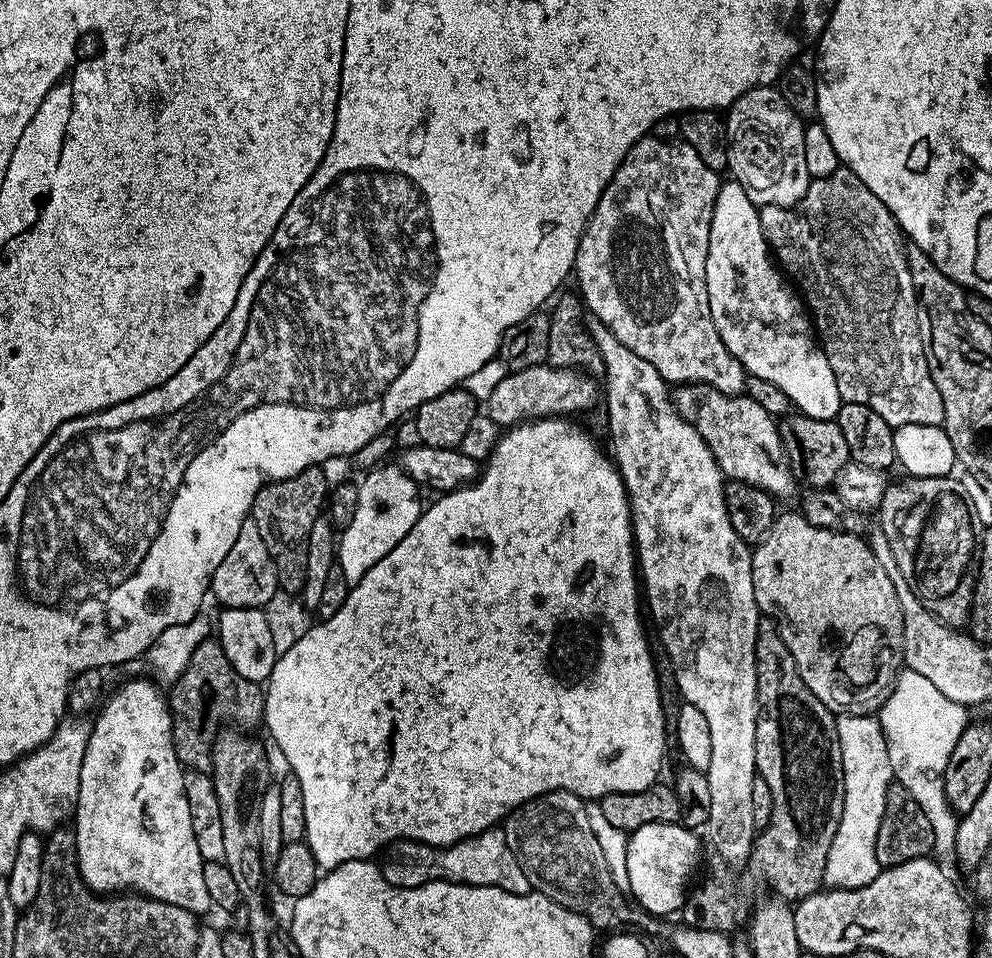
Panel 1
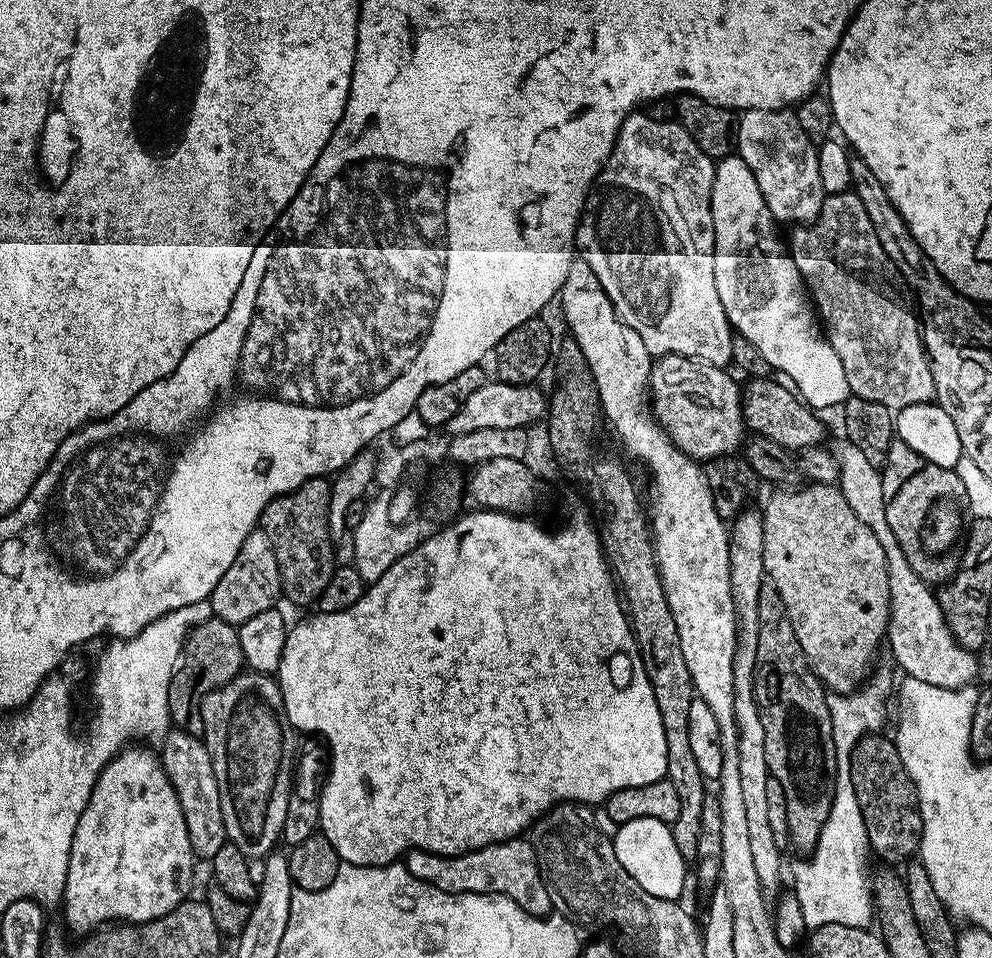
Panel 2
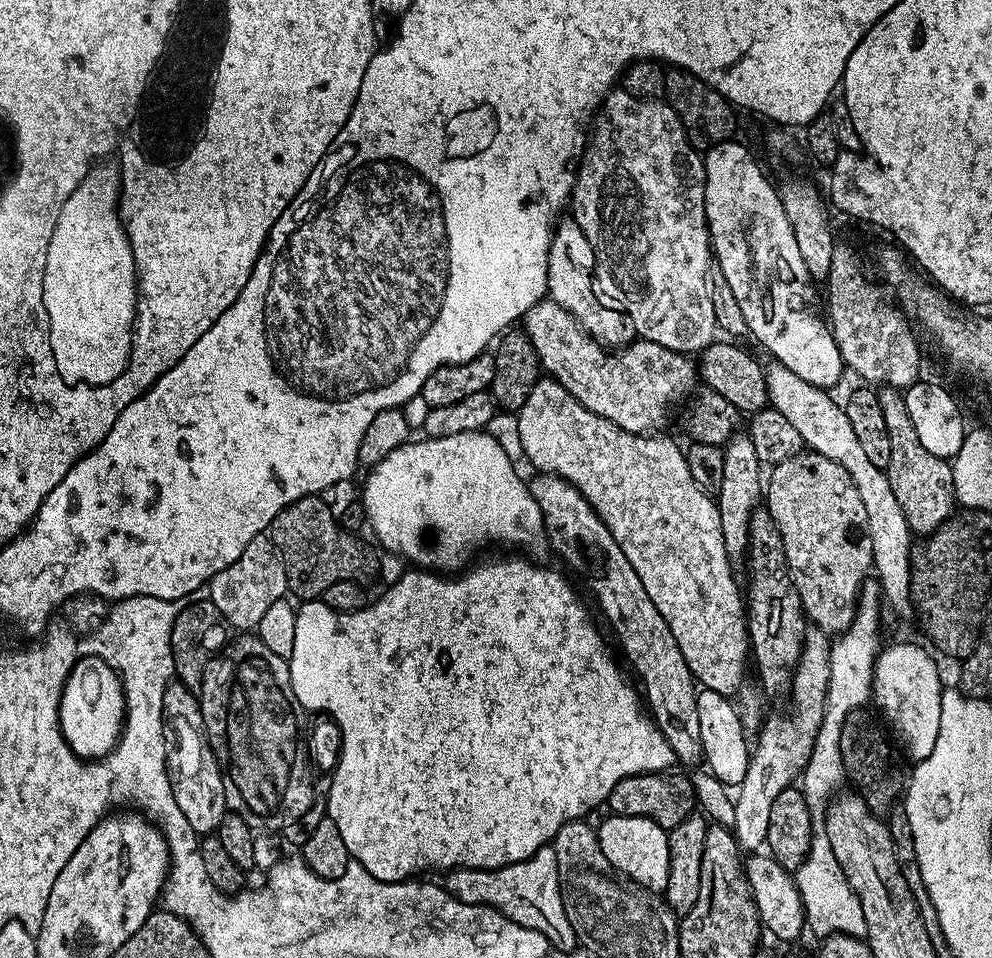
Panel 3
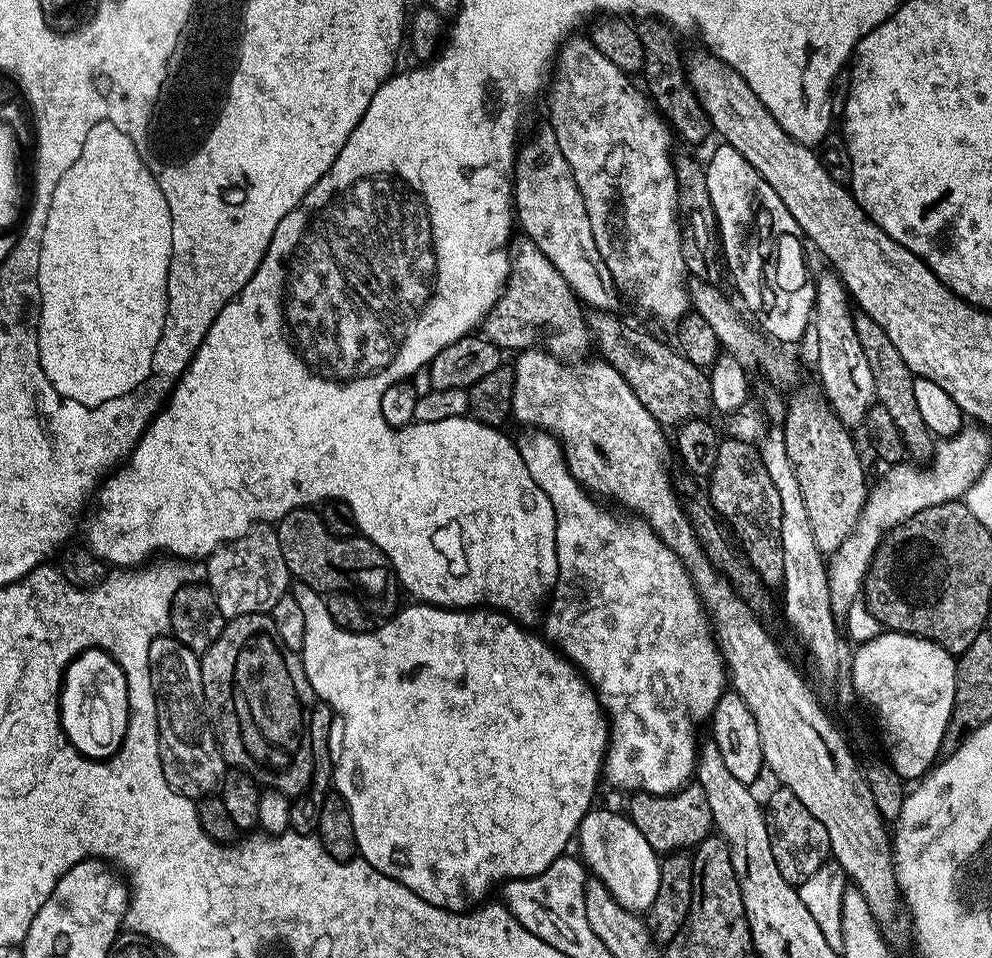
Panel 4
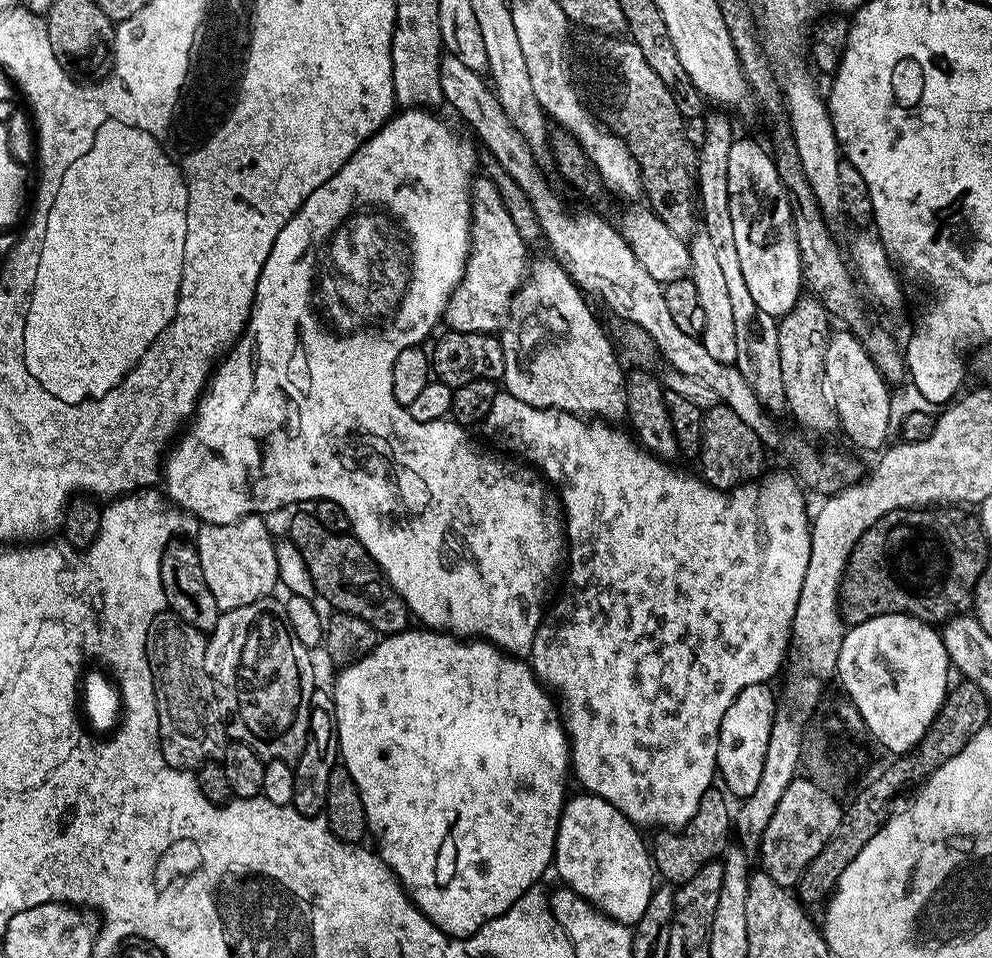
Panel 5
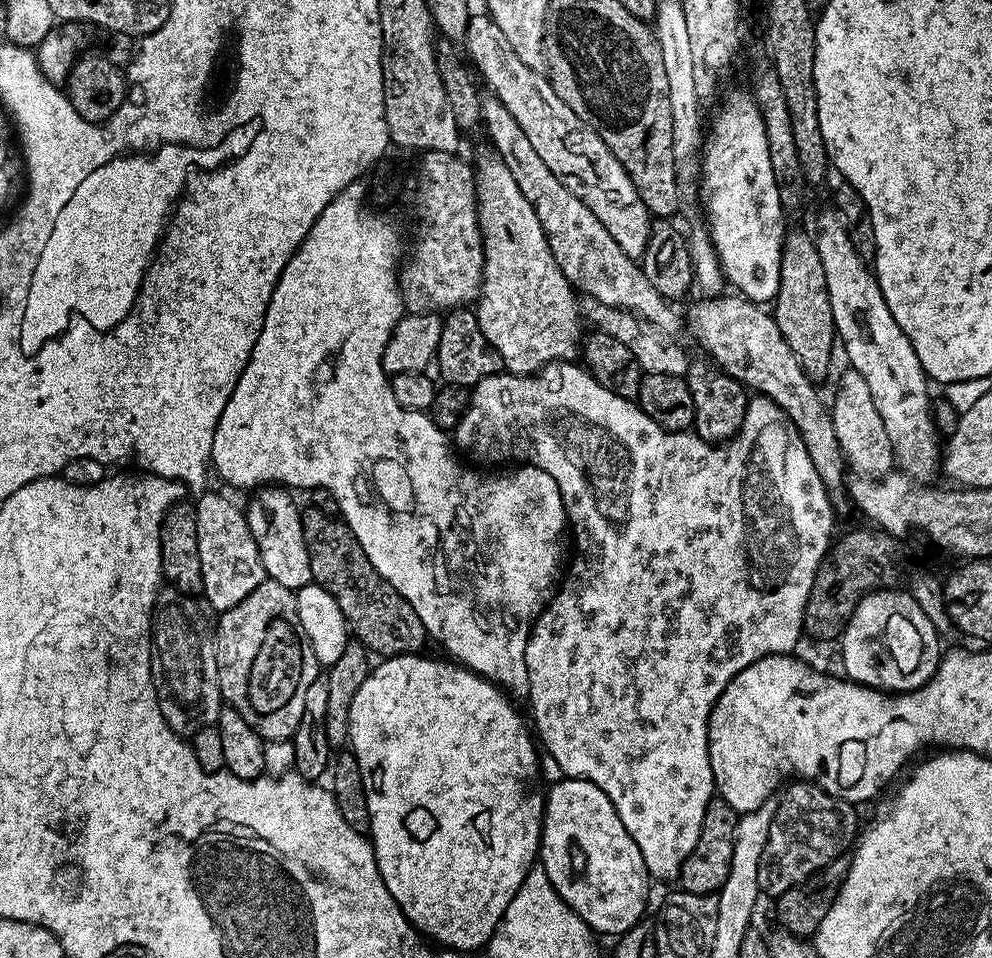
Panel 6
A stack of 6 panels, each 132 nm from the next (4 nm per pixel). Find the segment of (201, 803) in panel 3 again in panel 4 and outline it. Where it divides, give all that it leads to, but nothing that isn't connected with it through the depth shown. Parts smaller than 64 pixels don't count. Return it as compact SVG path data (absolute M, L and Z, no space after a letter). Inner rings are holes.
M171 634L153 639L148 655L152 669L152 689L158 714L160 757L166 782L177 792L196 802L219 789L226 771L224 757L216 747L212 725L206 722L206 705L200 656Z

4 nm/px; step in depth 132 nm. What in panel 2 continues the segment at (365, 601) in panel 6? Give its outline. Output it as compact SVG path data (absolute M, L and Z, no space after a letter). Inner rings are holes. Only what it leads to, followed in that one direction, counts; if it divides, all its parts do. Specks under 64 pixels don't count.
M315 476L285 496L271 500L260 516L259 527L266 538L270 538L274 558L278 558L283 599L288 599L292 604L315 605L322 590L326 590L326 582L330 582L332 577L334 537L328 533L331 493L331 483L325 477Z

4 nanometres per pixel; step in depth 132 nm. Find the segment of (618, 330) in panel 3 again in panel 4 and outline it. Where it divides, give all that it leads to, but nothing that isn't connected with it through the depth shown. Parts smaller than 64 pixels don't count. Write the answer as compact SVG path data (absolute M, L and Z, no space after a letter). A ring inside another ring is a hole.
M544 126L541 132L526 140L517 151L514 169L514 216L519 231L530 237L534 246L554 262L558 274L566 278L577 300L589 309L615 313L621 297L606 262L602 262L602 254L598 254L598 246L594 246L586 202L582 202L582 190L578 190L578 182L574 182L570 162L562 158L551 127Z

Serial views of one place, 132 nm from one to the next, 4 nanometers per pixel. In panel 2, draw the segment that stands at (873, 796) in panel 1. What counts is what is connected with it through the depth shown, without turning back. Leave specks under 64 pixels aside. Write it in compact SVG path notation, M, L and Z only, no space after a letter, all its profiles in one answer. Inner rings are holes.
M891 663L875 665L874 671L867 677L855 692L832 694L828 698L828 709L832 719L832 733L834 734L834 746L836 747L836 789L834 790L834 802L830 806L830 814L822 826L822 834L818 834L818 842L811 849L809 858L805 864L796 868L796 900L800 903L800 916L808 930L815 930L822 926L837 924L838 926L854 926L855 928L868 928L871 920L874 920L874 897L870 887L870 875L868 876L868 835L862 818L862 810L858 806L858 794L854 794L854 782L850 778L850 766L852 765L852 753L857 744L861 743L873 730L880 730L888 720L888 695L893 695Z

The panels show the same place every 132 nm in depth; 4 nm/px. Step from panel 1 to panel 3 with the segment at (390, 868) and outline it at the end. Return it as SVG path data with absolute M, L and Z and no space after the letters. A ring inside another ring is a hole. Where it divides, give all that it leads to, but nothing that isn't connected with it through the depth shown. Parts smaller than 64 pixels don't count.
M551 846L539 848L529 860L521 864L507 864L501 868L453 868L443 873L442 887L463 904L485 904L498 910L510 922L535 932L556 938L564 920L564 903L560 893L558 858Z

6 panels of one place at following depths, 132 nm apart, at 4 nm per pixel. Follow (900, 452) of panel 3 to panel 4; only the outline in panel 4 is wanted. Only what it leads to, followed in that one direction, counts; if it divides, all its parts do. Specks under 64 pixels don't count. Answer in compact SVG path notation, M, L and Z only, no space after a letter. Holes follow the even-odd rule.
M856 310L853 311L852 321L854 330L858 330L858 342L862 342L862 354L866 354L866 363L870 366L870 374L874 378L876 403L886 406L890 418L894 418L894 426L898 426L905 453L916 462L931 461L934 455L934 437L926 422L922 422L922 413L918 411L918 401L914 398L914 382L917 377L913 376L910 366L902 362L902 354L898 354L886 330L882 330L882 326L874 322L874 318Z

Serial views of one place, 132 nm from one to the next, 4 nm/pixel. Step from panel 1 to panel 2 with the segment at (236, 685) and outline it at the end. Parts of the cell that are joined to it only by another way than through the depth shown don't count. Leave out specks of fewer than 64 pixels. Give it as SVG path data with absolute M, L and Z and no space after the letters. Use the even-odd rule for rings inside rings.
M213 618L190 629L188 636L184 639L182 659L176 665L170 682L168 714L171 723L181 732L200 736L204 731L200 709L202 698L233 680L244 667L244 655L237 625Z

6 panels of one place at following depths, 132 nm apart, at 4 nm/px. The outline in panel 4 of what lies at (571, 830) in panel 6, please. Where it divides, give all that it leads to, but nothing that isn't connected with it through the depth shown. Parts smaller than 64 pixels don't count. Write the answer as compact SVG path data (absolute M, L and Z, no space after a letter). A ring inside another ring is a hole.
M596 806L582 818L578 829L578 844L579 840L581 852L579 852L579 855L582 857L583 863L591 871L592 868L596 871L593 873L608 885L608 890L612 893L614 899L628 912L647 913L648 907L654 902L654 894L658 894L658 874L660 873L661 857L650 846L650 842L646 842L646 838L642 838L638 826L634 826L627 815L620 813L619 816L618 813L611 812L608 808Z

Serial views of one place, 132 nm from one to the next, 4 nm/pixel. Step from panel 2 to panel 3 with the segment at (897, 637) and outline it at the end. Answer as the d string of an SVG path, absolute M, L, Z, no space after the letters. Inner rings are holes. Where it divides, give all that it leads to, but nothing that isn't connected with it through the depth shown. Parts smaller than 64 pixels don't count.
M777 362L767 365L768 403L776 408L779 414L787 419L798 430L805 445L811 451L838 462L845 468L858 490L858 498L862 498L862 506L866 506L866 522L870 526L870 542L872 543L872 568L875 579L880 582L883 599L900 616L913 615L914 605L910 590L910 558L914 533L906 522L906 514L902 514L902 506L898 506L898 498L894 498L894 490L890 490L890 482L885 469L874 466L870 457L862 450L854 429L850 427L850 418L846 418L843 407L831 400L825 389L806 382L806 378L798 378L794 370Z

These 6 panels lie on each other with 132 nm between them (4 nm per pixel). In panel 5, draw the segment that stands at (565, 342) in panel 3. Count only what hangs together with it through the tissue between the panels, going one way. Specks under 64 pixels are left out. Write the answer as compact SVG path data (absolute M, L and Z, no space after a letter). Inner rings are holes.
M480 174L472 182L472 246L468 249L468 265L464 271L464 277L454 290L454 294L448 297L448 305L444 311L442 320L453 332L465 332L466 334L493 334L499 333L508 321L508 311L516 292L526 279L526 273L530 267L529 245L525 244L522 234L510 219L510 213L506 211L506 202L502 202L502 194L498 194L498 186L487 176Z

